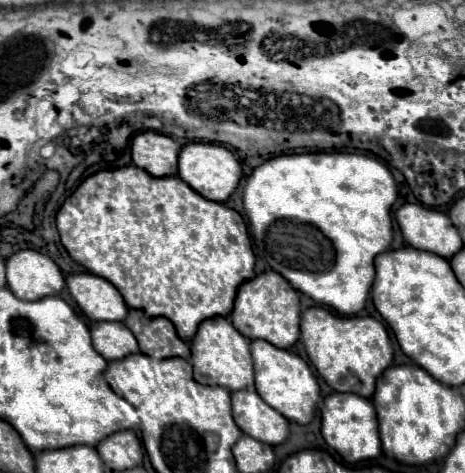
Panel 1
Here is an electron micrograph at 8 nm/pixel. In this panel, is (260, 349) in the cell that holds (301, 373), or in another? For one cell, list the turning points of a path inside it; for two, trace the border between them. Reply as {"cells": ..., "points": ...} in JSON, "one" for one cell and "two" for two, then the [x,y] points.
{"cells":"one","points":[[303,381],[281,372]]}

